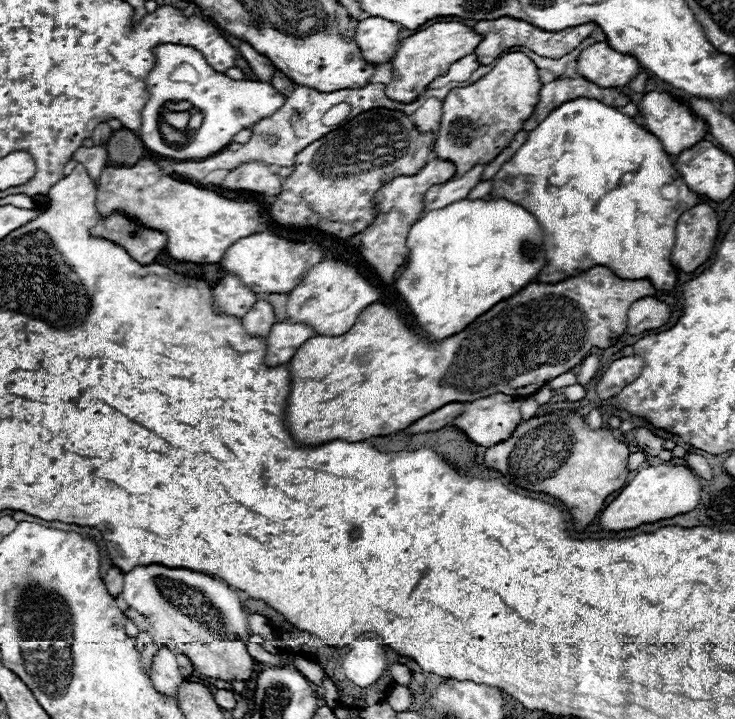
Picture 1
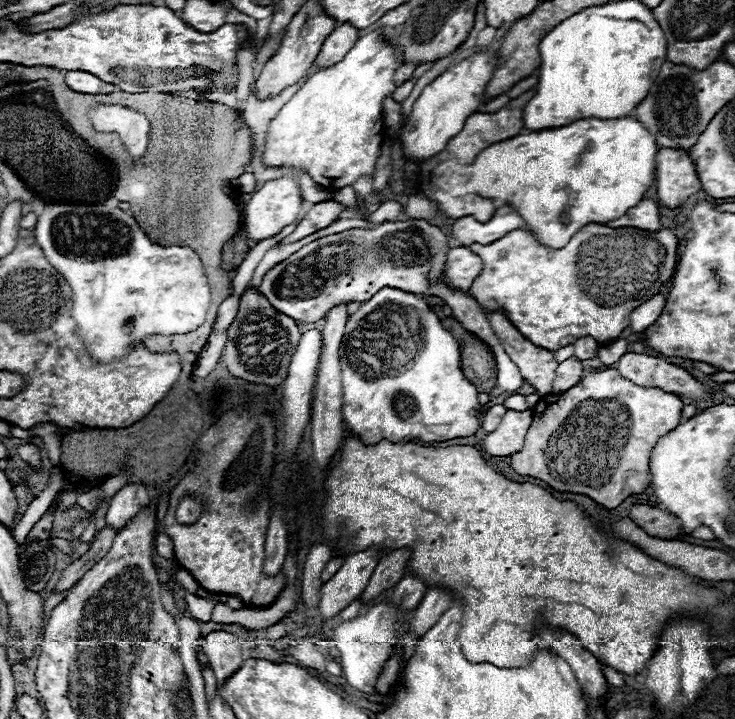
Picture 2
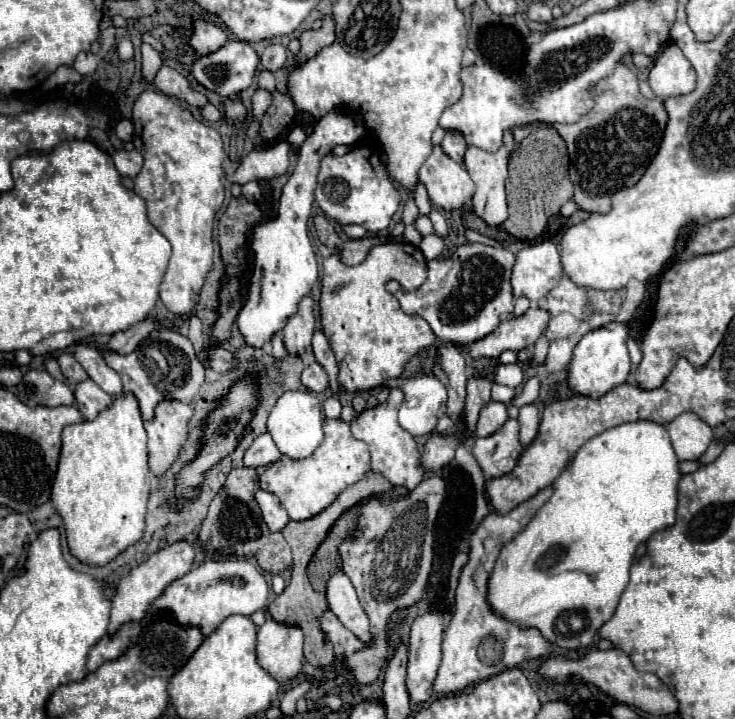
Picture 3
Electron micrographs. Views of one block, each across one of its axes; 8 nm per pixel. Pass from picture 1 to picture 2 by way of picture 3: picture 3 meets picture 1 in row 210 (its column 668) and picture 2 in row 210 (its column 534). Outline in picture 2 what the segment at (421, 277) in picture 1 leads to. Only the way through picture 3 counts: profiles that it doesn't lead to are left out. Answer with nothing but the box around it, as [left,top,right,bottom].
[468,118,658,248]

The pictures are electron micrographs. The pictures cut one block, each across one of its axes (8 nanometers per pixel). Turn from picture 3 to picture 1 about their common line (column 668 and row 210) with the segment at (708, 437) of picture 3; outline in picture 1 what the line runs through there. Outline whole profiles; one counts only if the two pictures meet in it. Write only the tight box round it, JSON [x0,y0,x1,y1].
[424,164,484,214]

